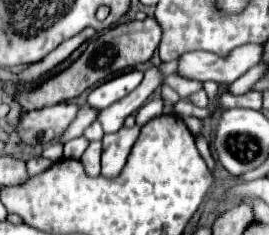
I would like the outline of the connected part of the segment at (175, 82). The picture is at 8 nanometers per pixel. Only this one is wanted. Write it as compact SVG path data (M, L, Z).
M168 75L166 79L164 79L164 83L166 85L170 85L178 95L180 95L180 99L188 99L190 95L194 95L194 93L198 93L200 89L202 89L202 83L200 81L192 81L192 79L184 79L184 77L180 77L180 75Z

